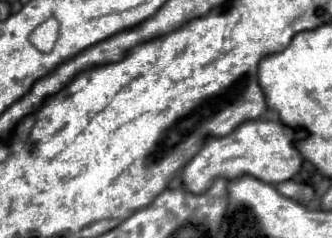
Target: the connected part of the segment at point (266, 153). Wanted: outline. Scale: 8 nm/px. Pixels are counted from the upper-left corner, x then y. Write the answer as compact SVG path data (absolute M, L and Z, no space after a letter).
M247 120L241 126L237 126L227 136L209 136L209 138L205 138L201 150L183 166L183 170L181 170L181 184L191 194L205 194L205 190L209 190L209 186L217 178L237 180L241 176L253 176L253 178L257 178L261 182L267 182L267 184L279 184L279 182L291 180L301 170L301 162L303 162L301 154L293 146L293 140L299 134L305 136L305 132L291 130L291 128L283 126L279 120Z

